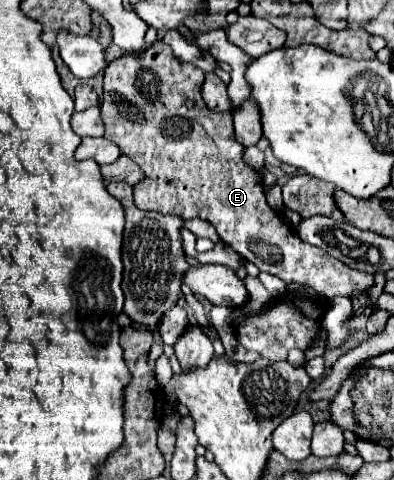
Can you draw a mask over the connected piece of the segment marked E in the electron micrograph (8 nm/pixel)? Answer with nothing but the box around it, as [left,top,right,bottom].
[102,40,374,298]

